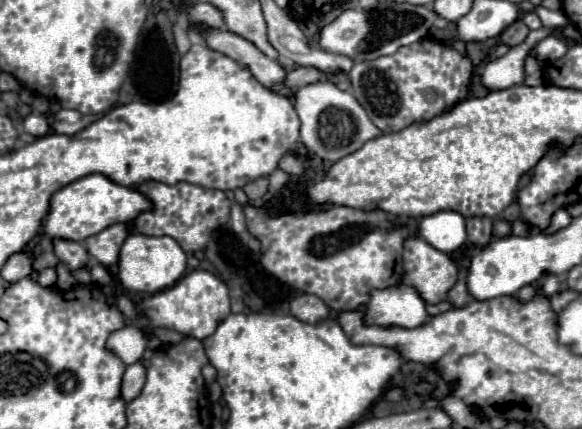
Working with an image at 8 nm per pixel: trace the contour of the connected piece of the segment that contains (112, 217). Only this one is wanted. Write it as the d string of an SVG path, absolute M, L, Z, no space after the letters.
M90 174L64 186L52 196L50 214L46 218L42 232L50 238L68 238L68 240L82 242L84 238L98 234L112 224L132 222L142 212L148 212L148 210L154 210L154 204L136 188L116 184L104 174Z

